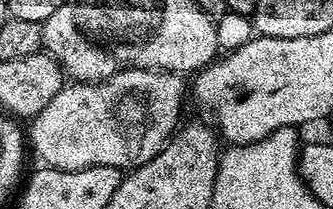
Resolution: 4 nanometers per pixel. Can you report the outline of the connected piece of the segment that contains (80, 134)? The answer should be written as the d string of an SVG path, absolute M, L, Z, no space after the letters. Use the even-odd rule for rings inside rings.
M130 68L127 70L119 70L116 74L112 74L110 78L104 78L102 82L73 82L61 87L61 90L55 96L55 100L51 100L51 104L47 104L47 108L43 108L41 114L36 114L27 126L27 142L33 150L42 158L46 167L55 170L82 170L83 168L95 168L96 166L113 166L122 172L128 171L130 168L136 168L147 164L147 160L151 160L163 147L165 143L173 137L178 129L181 118L181 105L185 102L185 94L187 98L187 82L180 73L170 72L168 70L142 70L140 68Z

